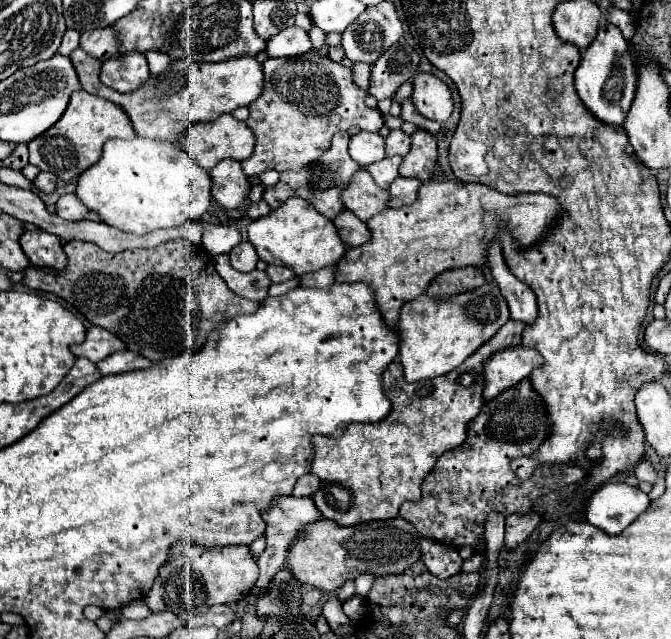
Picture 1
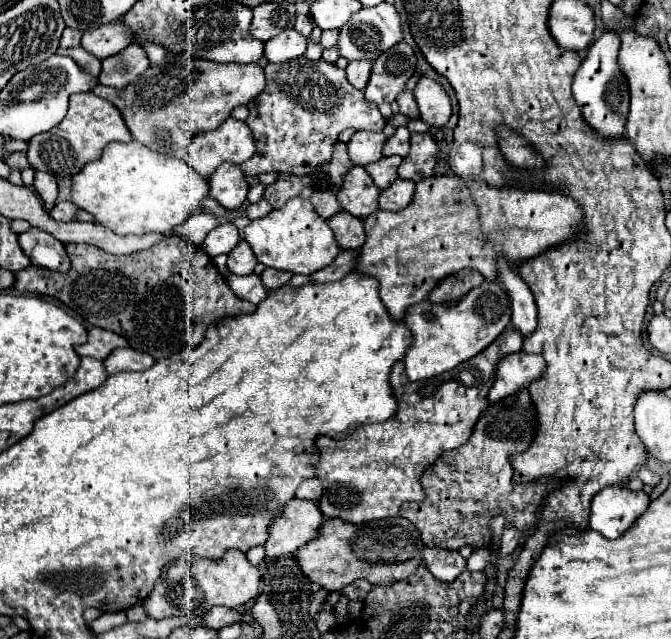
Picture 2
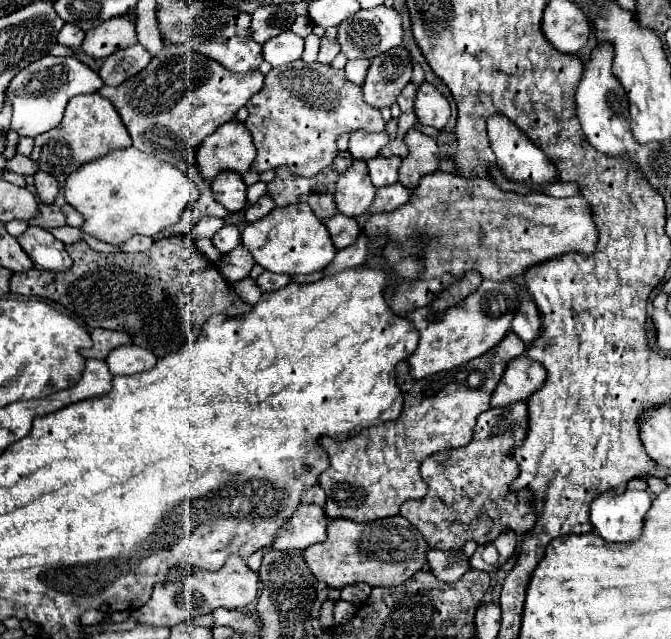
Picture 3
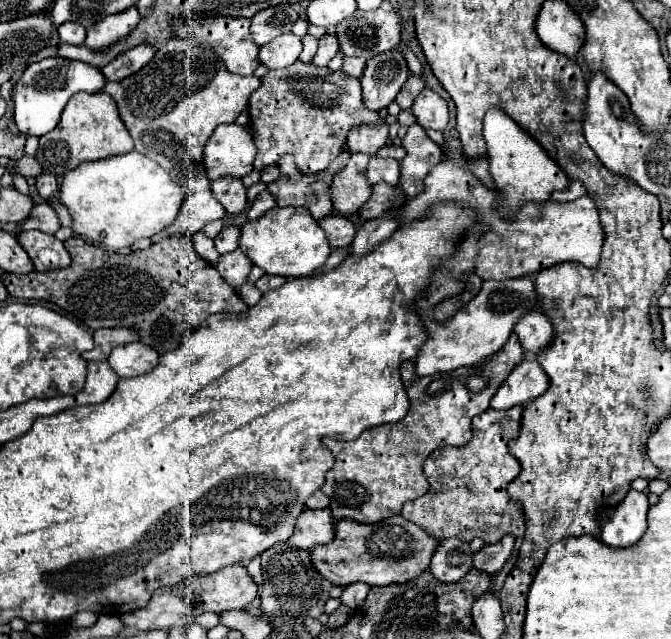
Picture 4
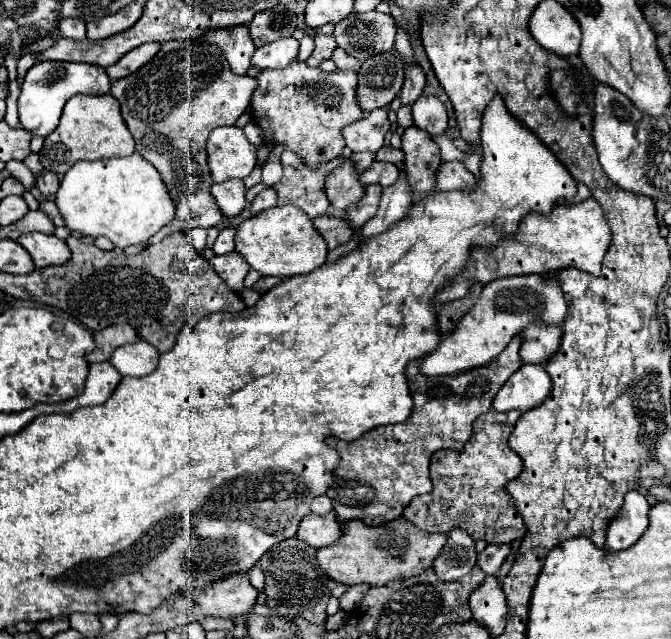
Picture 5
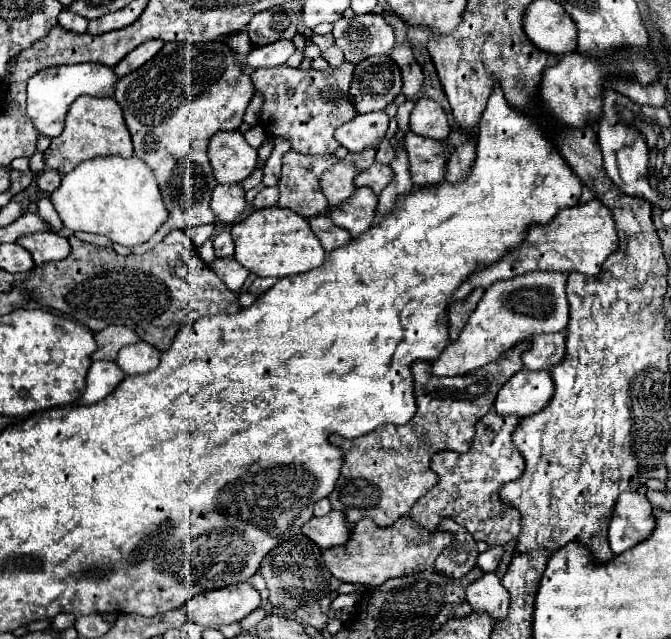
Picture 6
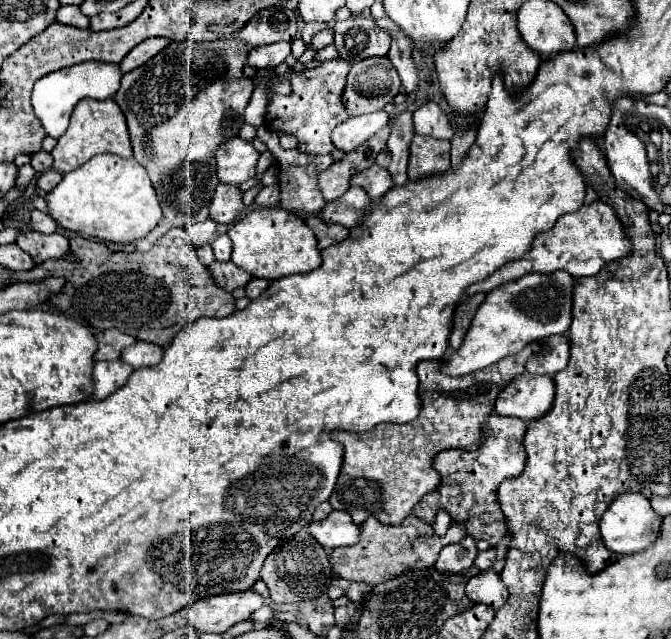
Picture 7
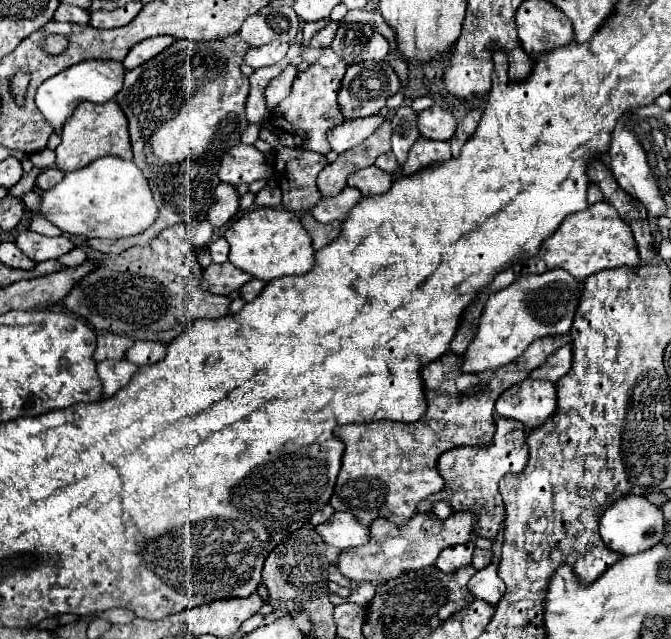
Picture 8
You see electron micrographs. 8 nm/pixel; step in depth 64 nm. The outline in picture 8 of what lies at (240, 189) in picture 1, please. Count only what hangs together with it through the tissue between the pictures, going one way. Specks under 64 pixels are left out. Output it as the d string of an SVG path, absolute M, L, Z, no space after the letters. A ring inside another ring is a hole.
M218 184L214 192L214 204L210 206L208 216L206 216L208 222L214 228L226 226L226 222L230 222L234 214L238 212L238 202L240 202L240 196L236 188L230 188L230 184Z

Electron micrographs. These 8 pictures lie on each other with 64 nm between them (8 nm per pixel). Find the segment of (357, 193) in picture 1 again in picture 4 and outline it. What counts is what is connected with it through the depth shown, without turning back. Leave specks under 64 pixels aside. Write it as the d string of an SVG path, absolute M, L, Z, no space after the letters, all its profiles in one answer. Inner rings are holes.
M352 154L348 160L348 172L346 168L338 170L332 178L330 196L332 204L340 214L354 214L362 208L362 204L370 198L370 184L364 180L366 170L366 156Z

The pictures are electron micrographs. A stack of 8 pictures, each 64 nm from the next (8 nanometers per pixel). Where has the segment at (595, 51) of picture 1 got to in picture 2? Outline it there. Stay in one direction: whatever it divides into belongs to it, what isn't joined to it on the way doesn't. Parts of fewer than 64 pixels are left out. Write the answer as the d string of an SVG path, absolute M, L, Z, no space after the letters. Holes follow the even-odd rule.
M604 32L590 48L588 54L574 76L574 100L582 112L584 122L600 134L604 140L614 140L626 136L626 118L628 118L628 102L630 94L626 88L626 78L618 72L618 48L620 40L614 32Z

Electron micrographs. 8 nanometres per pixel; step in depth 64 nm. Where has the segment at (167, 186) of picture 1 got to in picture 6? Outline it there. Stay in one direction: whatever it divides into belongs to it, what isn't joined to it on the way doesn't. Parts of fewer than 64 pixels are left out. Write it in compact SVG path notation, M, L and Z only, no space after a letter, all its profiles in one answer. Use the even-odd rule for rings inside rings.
M98 156L68 172L50 194L62 224L72 232L90 232L110 238L122 246L146 242L168 218L154 174L136 156Z

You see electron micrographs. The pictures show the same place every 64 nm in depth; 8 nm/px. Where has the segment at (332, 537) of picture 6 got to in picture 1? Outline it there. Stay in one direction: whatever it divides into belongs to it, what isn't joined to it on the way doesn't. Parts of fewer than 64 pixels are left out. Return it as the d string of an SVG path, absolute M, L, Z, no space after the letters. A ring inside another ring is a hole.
M280 496L278 500L274 500L270 510L266 510L262 516L266 520L266 550L258 558L260 576L258 576L258 584L252 594L258 594L262 588L266 588L270 576L274 576L274 572L286 562L288 550L294 546L294 542L300 540L304 528L322 518L322 514L316 510L312 498L296 498L296 496L284 496L284 498Z

